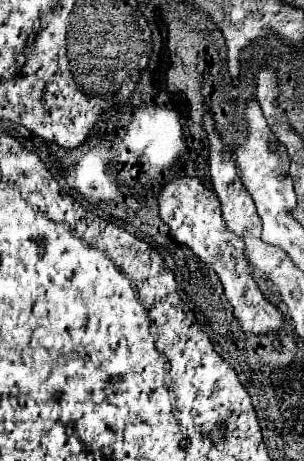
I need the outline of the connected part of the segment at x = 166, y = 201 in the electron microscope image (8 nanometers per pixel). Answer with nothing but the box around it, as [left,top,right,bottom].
[157,175,283,335]

